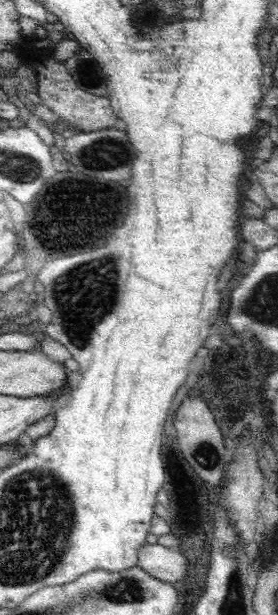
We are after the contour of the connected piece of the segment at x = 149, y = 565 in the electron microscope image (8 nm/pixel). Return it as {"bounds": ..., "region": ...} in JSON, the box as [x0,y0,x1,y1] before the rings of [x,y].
{"bounds":[134,543,183,584],"region":[[[159,543],[139,546],[134,552],[135,566],[139,567],[147,576],[163,584],[173,584],[183,576],[183,555],[175,549],[168,549]]]}

